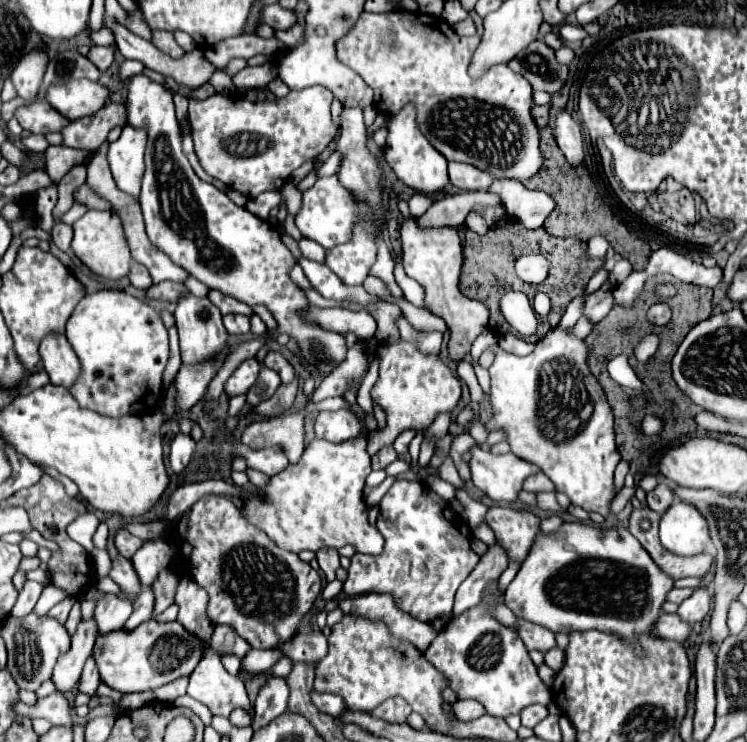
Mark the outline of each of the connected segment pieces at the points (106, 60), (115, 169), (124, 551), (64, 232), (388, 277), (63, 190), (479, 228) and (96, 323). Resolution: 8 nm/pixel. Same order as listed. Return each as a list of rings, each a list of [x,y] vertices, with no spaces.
[[[106,45],[106,47],[90,47],[88,59],[90,59],[100,71],[106,71],[106,69],[112,65],[114,51],[116,51],[114,45]]]
[[[126,125],[120,139],[110,143],[108,149],[108,163],[118,189],[132,195],[134,199],[138,199],[140,195],[140,179],[144,173],[144,147],[144,129],[134,129],[132,125]]]
[[[126,529],[118,531],[116,537],[114,537],[114,545],[116,545],[118,553],[120,553],[122,557],[126,557],[126,559],[130,559],[130,551],[138,551],[142,543],[144,543],[144,541],[142,541],[140,537],[128,533]]]
[[[64,223],[54,225],[52,241],[56,243],[56,247],[58,247],[60,251],[70,251],[70,243],[72,243],[72,227],[70,227],[70,225],[64,225]]]
[[[378,241],[378,243],[380,243],[380,245],[378,245],[378,259],[376,259],[376,263],[372,265],[372,269],[370,269],[370,275],[380,277],[380,279],[390,287],[392,295],[402,297],[402,291],[400,291],[400,287],[396,285],[394,273],[392,273],[392,271],[394,271],[394,259],[392,259],[390,247],[388,247],[386,241]]]
[[[76,165],[76,167],[72,167],[72,169],[62,177],[62,181],[60,181],[60,185],[58,185],[58,203],[56,203],[54,211],[52,211],[56,223],[58,223],[60,215],[64,215],[64,213],[74,205],[72,191],[74,191],[80,183],[84,183],[84,181],[86,181],[86,165]]]
[[[470,213],[470,215],[466,217],[466,225],[468,225],[472,231],[480,233],[480,235],[488,233],[488,225],[486,225],[486,223],[484,223],[484,219],[482,219],[480,215],[476,215],[476,213]]]
[[[104,289],[96,293],[88,293],[72,311],[66,323],[66,339],[76,351],[82,363],[82,375],[76,385],[70,389],[80,407],[92,409],[100,415],[120,417],[120,415],[136,415],[150,413],[160,403],[162,389],[162,371],[168,361],[168,331],[160,319],[160,315],[148,307],[138,297],[132,297],[118,289]]]

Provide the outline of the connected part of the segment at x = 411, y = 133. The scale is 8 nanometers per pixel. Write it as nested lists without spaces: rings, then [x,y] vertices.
[[[412,103],[404,105],[400,113],[392,115],[388,119],[388,139],[386,139],[386,149],[384,157],[390,163],[390,167],[396,171],[398,179],[406,183],[412,189],[418,189],[422,193],[436,193],[442,187],[448,185],[448,173],[446,173],[446,161],[440,157],[436,149],[432,149],[430,141],[420,133],[416,125],[416,107]]]

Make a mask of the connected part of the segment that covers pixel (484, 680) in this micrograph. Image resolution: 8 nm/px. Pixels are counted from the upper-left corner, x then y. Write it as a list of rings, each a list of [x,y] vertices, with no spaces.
[[[484,605],[472,607],[468,611],[464,611],[462,615],[454,617],[442,631],[440,635],[432,641],[432,645],[426,649],[426,659],[438,669],[442,671],[448,679],[450,679],[450,687],[458,693],[460,699],[476,699],[486,707],[488,715],[494,717],[508,717],[508,715],[516,715],[520,713],[524,707],[532,705],[532,703],[540,703],[540,705],[548,705],[552,701],[550,697],[550,689],[542,683],[542,679],[536,673],[536,665],[532,663],[532,659],[528,657],[528,651],[524,647],[524,643],[520,641],[520,637],[512,631],[506,629],[506,625],[498,623]]]

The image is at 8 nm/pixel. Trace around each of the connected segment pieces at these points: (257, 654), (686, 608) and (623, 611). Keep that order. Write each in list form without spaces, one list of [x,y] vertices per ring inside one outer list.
[[[252,649],[244,657],[240,671],[242,671],[244,677],[252,677],[252,675],[264,673],[276,663],[278,657],[282,657],[282,653],[278,649]]]
[[[698,587],[692,597],[688,597],[684,603],[680,603],[678,607],[678,615],[682,617],[682,621],[688,621],[688,625],[696,625],[700,623],[704,617],[710,612],[711,595],[708,589]]]
[[[562,523],[556,533],[536,537],[518,575],[506,589],[504,603],[514,611],[516,617],[538,623],[550,631],[570,633],[598,629],[616,633],[620,637],[634,637],[638,633],[650,635],[650,625],[660,615],[660,607],[672,587],[674,579],[668,577],[652,561],[652,557],[648,557],[648,553],[628,529],[616,527],[606,531],[586,523]]]

